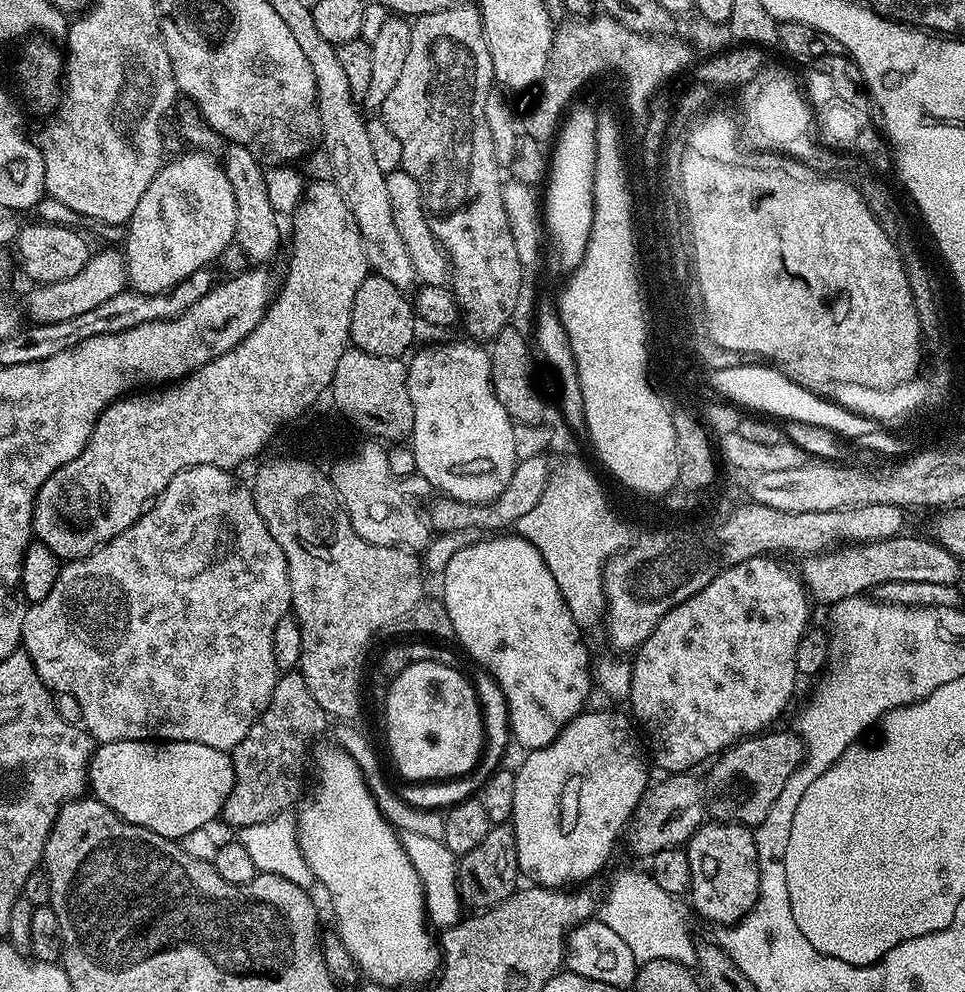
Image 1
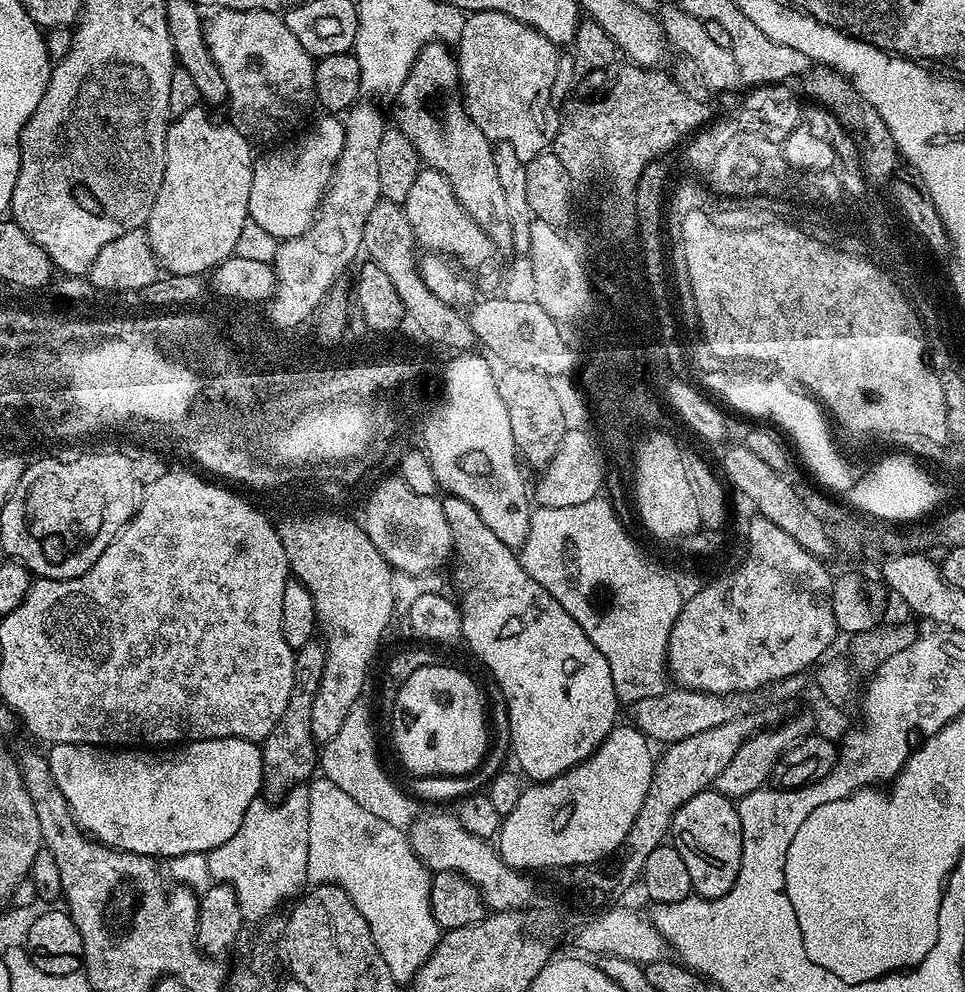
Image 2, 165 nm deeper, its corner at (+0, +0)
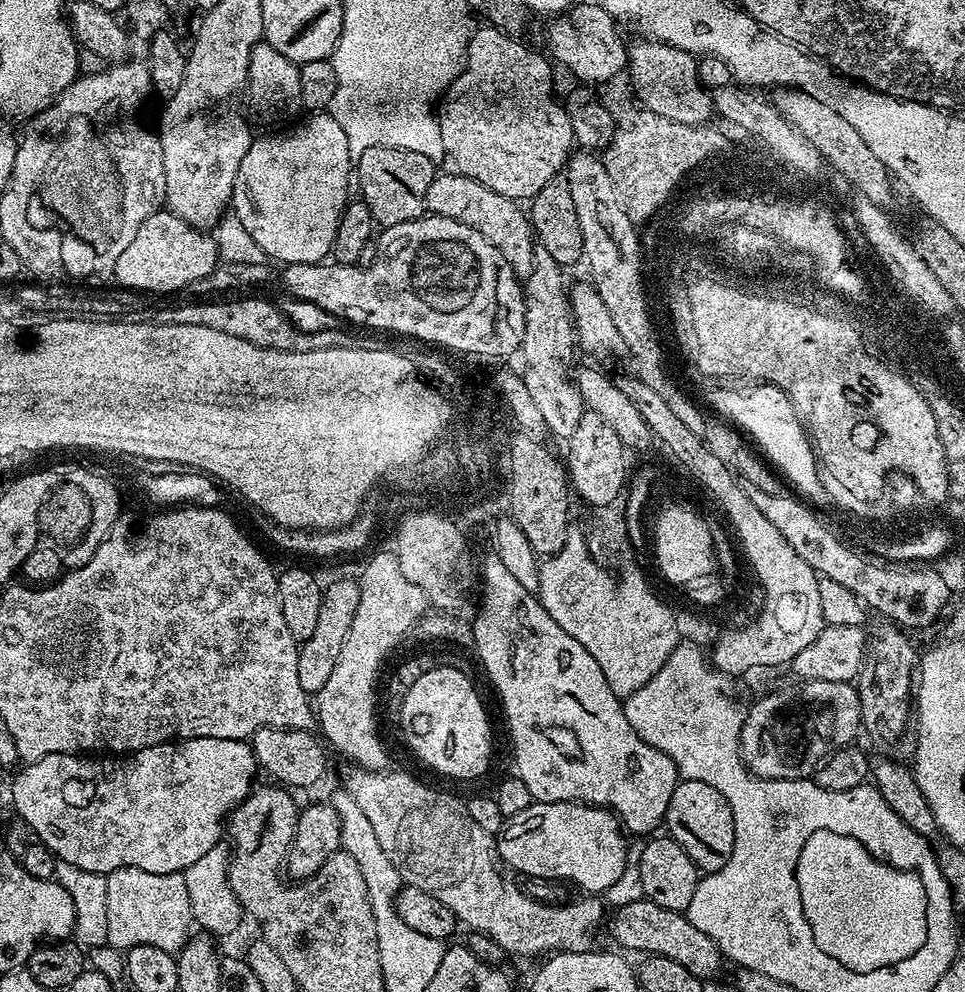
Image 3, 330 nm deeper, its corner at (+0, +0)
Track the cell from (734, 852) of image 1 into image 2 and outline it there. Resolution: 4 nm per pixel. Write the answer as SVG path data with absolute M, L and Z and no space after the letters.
M715 790L694 794L673 816L670 842L686 861L692 891L704 900L720 900L734 887L742 866L744 831L736 805Z

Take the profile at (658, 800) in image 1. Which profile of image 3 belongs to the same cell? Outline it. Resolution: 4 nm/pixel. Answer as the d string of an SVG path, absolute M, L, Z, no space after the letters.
M797 679L796 684L780 684L760 696L752 709L744 712L744 725L740 727L740 756L744 765L754 776L763 780L806 780L815 777L816 769L827 760L828 755L839 748L849 747L852 740L862 732L860 723L860 699L855 683L818 682Z

